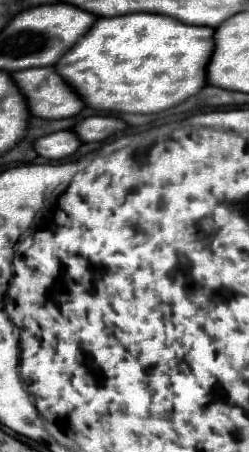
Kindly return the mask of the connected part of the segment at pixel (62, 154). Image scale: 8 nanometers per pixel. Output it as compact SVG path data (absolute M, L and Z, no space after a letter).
M63 130L63 132L53 132L35 142L35 150L39 156L49 158L49 160L61 160L73 156L83 142L73 130Z

